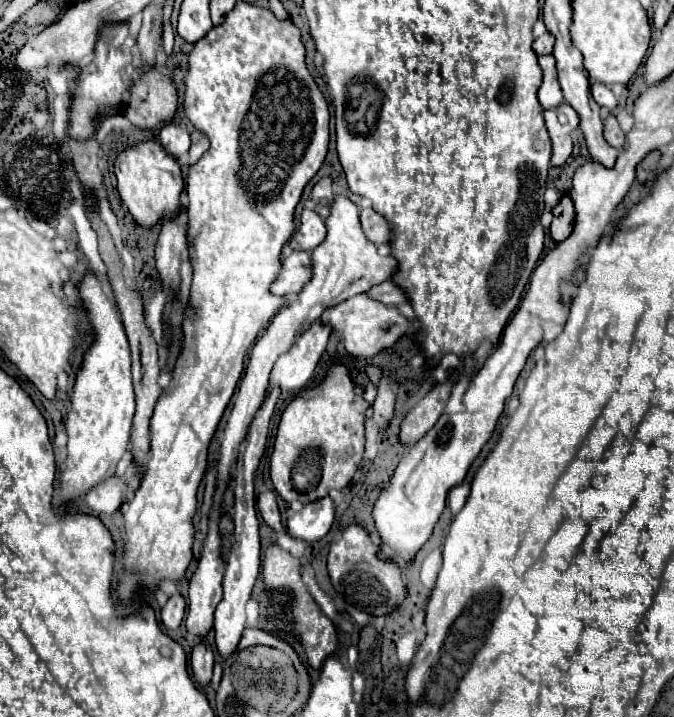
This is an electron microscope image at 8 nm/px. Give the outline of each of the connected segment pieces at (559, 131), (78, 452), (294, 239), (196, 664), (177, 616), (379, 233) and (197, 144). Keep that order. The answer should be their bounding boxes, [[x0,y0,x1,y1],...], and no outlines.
[[545,104,579,166],[53,270,135,506],[289,208,325,252],[191,640,213,684],[161,594,185,630],[361,208,389,244],[189,132,209,164]]

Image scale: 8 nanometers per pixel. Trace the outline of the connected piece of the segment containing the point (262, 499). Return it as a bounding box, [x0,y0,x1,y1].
[257,490,283,530]

